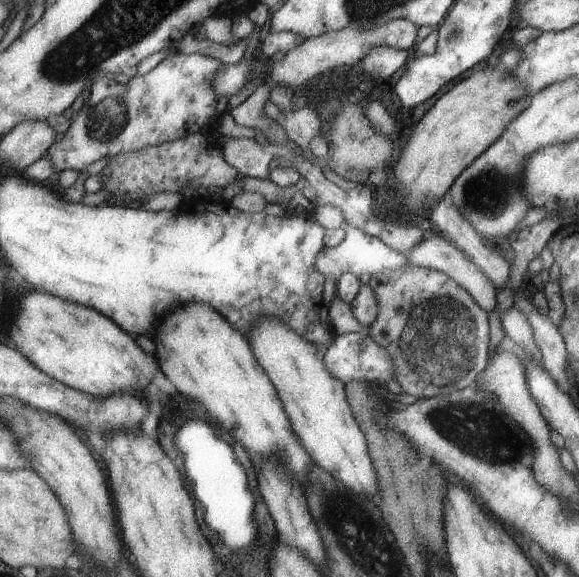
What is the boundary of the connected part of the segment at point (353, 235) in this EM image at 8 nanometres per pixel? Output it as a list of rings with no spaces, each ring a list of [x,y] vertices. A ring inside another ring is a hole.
[[[342,223],[341,227],[345,232],[344,239],[336,246],[324,246],[316,253],[314,267],[316,267],[316,271],[324,278],[330,277],[330,279],[337,281],[340,275],[345,273],[350,273],[357,278],[362,277],[362,275],[368,275],[370,278],[376,273],[396,271],[396,269],[408,267],[406,255],[389,249],[384,243],[378,241],[378,239],[362,233],[360,229],[356,229],[356,227],[348,225],[348,223]]]

